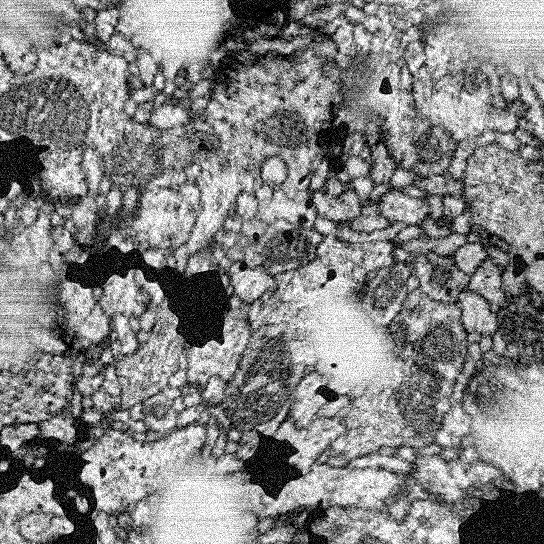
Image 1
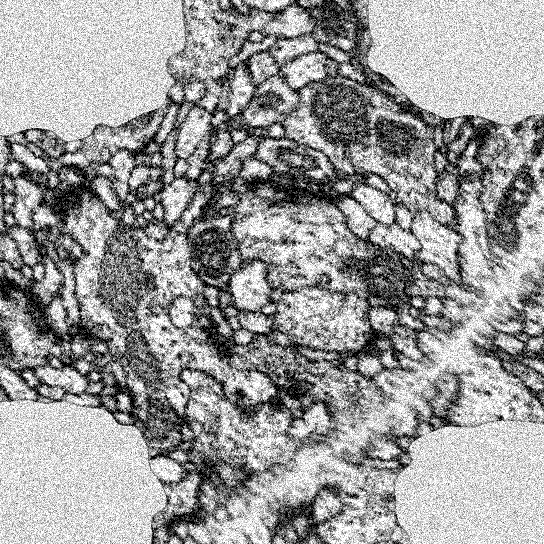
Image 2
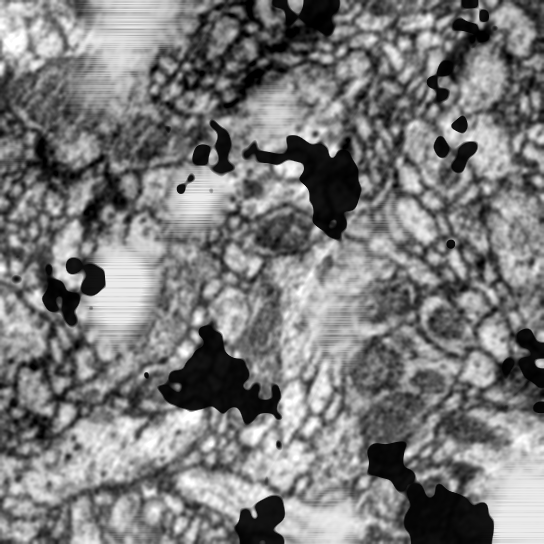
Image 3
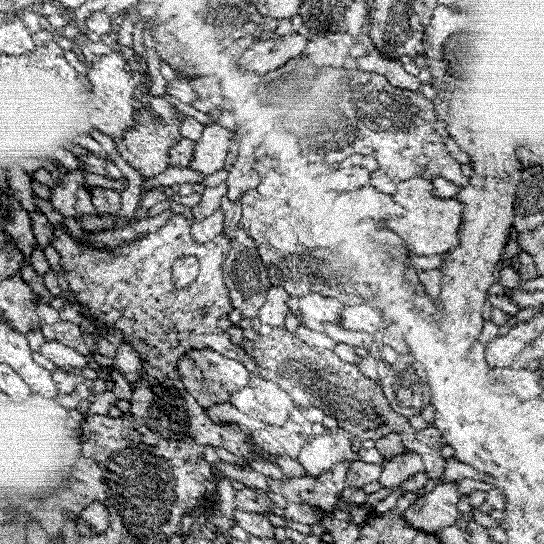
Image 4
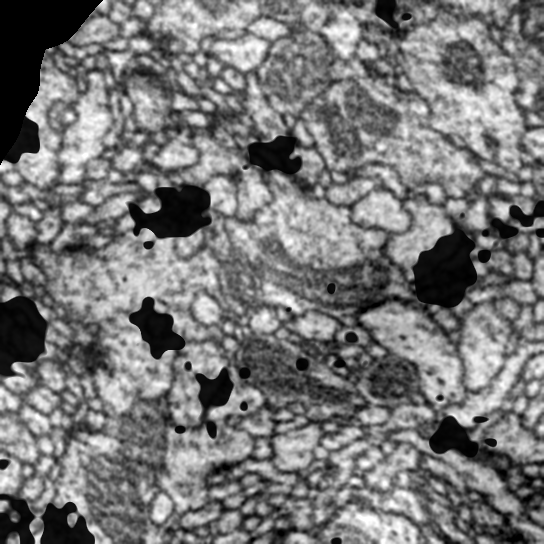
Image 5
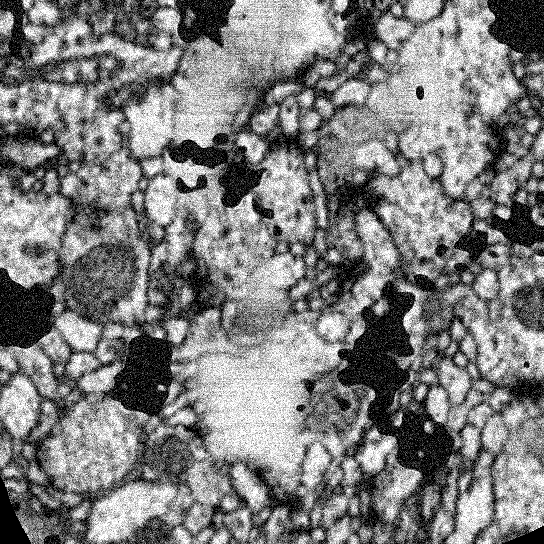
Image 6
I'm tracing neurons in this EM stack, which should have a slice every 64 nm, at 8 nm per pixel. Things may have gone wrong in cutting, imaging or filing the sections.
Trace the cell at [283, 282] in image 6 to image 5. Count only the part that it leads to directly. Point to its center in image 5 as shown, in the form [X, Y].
[265, 322]

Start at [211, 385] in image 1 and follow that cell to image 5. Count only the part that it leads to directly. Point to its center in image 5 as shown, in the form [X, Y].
[314, 326]

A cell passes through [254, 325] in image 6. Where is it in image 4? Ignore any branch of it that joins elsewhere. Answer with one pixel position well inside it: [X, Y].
[247, 282]

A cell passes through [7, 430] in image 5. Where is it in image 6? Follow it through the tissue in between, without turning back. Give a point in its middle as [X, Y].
[515, 413]

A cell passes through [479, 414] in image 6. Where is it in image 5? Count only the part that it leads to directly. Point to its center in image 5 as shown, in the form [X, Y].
[52, 376]

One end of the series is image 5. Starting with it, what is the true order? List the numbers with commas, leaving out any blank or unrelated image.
5, 4, 3, 1, 2, 6

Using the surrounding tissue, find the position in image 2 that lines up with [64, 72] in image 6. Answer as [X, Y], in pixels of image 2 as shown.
[512, 197]

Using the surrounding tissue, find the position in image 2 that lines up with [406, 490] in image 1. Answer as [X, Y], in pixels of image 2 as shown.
[470, 158]

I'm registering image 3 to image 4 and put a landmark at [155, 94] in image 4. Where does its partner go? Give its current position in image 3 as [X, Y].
[469, 177]

